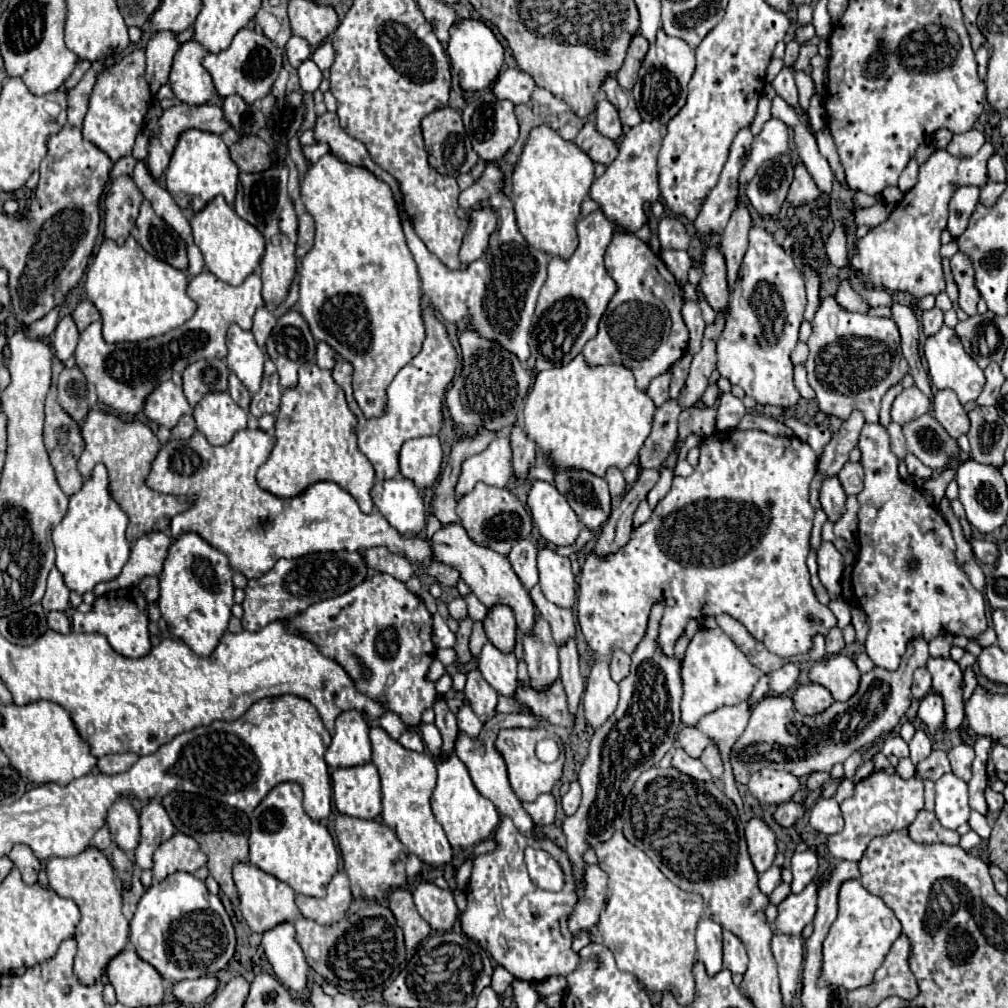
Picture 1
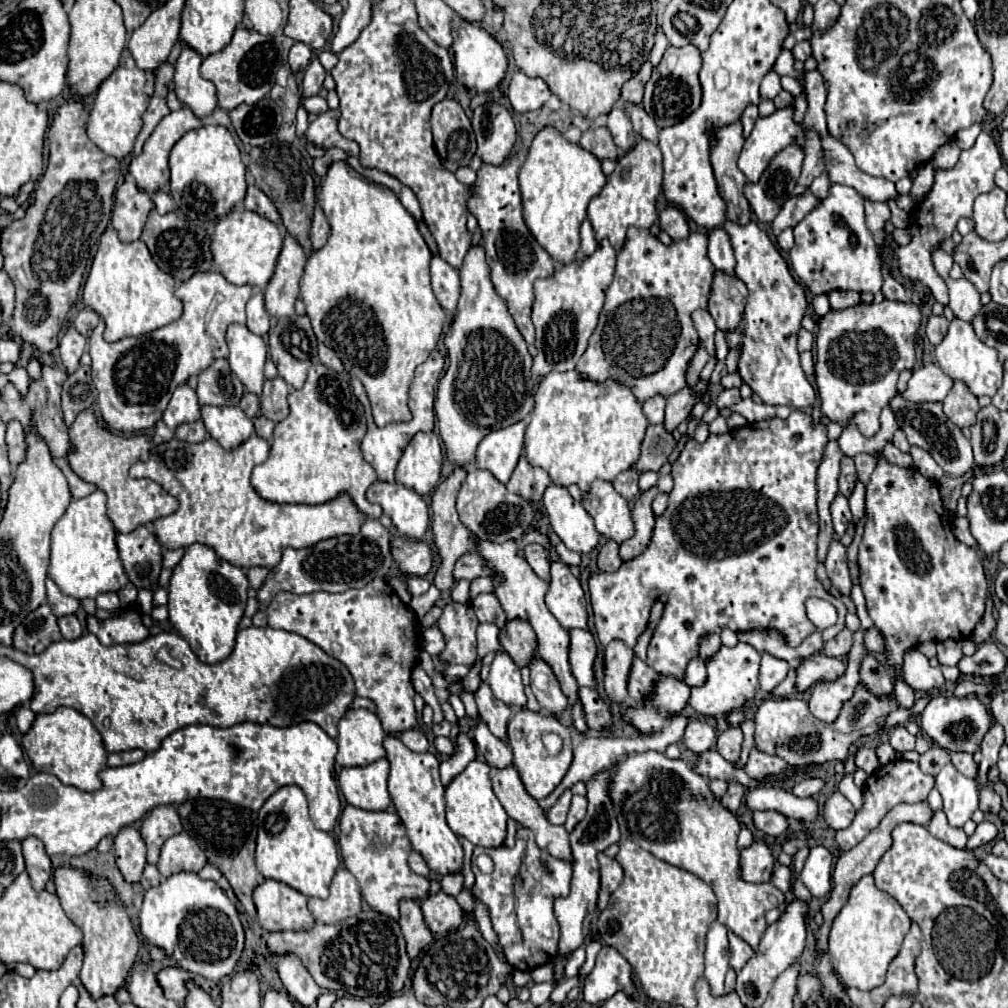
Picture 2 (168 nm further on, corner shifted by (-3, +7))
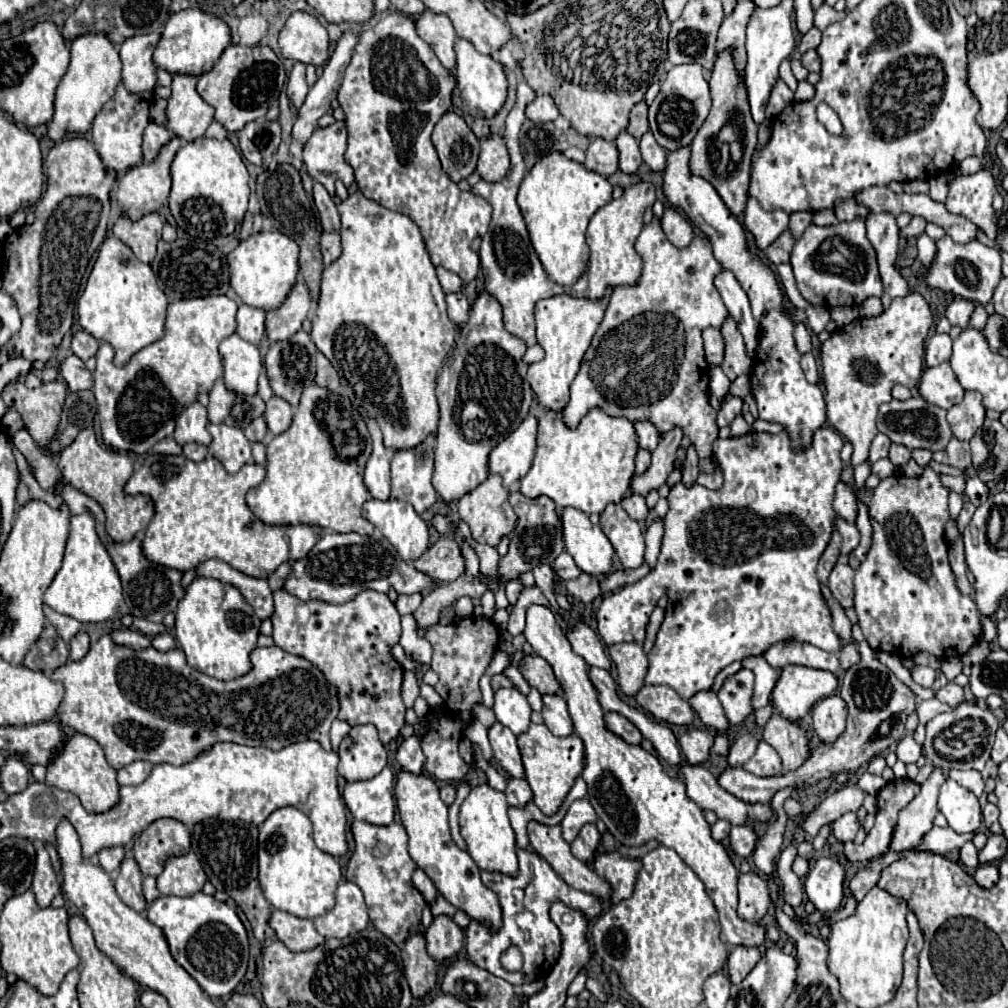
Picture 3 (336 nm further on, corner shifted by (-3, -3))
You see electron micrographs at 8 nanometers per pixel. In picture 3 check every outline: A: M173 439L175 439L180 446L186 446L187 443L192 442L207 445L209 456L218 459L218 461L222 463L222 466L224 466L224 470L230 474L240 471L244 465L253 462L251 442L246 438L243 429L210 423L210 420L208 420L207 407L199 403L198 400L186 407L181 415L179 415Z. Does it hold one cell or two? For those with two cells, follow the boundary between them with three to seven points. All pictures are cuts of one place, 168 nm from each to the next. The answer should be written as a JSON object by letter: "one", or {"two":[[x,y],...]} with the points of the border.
{"A":{"two":[[209,422],[206,425],[206,429],[211,437],[209,446]]}}

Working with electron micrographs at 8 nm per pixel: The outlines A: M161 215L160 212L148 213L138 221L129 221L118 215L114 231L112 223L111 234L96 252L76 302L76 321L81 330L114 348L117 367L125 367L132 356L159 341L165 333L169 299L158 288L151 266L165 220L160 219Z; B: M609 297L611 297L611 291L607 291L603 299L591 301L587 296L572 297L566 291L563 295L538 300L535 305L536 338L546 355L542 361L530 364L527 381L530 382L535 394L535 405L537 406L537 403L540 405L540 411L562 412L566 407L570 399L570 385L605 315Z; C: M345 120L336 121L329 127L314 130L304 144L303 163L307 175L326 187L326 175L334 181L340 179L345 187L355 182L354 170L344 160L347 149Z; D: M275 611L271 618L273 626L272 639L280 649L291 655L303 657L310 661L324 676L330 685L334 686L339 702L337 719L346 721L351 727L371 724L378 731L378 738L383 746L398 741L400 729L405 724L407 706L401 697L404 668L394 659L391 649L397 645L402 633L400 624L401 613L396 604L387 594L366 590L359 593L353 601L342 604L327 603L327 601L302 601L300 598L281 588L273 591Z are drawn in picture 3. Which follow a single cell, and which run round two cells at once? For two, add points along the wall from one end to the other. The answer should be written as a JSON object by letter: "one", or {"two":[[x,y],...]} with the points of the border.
{"A":{"two":[[111,234],[126,244],[140,260],[150,264]]},"B":"one","C":"one","D":"one"}

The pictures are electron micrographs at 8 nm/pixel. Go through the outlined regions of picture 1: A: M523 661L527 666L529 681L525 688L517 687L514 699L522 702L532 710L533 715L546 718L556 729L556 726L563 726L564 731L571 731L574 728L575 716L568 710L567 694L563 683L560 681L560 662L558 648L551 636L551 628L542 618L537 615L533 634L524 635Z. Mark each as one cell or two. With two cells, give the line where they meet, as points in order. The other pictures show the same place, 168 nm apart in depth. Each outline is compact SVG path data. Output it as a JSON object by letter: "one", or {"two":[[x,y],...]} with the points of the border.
{"A":{"two":[[559,679],[557,678],[542,691],[536,691],[527,684]]}}

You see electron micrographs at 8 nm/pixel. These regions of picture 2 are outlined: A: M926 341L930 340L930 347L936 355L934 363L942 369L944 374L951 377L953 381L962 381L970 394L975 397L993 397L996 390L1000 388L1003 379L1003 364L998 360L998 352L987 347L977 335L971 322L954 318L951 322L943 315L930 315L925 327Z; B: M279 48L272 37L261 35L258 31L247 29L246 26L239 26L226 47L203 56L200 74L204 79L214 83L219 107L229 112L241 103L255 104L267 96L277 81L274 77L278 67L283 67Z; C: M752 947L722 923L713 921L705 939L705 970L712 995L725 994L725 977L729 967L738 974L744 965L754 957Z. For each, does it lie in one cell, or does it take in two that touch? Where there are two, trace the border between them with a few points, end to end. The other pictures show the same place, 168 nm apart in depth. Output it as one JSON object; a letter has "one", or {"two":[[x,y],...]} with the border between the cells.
{"A":{"two":[[951,322],[947,326],[942,338],[932,347]]},"B":"one","C":{"two":[[727,930],[728,948],[729,966]]}}

